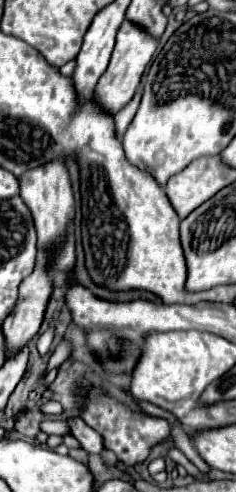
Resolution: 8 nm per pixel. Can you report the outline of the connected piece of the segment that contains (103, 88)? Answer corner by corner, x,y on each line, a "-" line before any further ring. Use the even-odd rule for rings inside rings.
128,21
122,23
118,37
116,37
116,47
114,47
110,65
96,85
96,99
106,111
116,113
132,99
132,95
140,83
140,77
142,77
148,61
152,59
156,47
158,47
158,39
154,35
150,35
148,29
144,29
138,23
128,23

